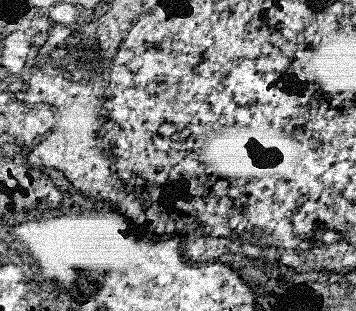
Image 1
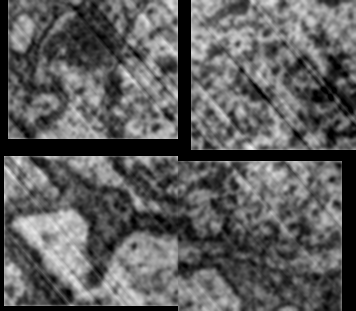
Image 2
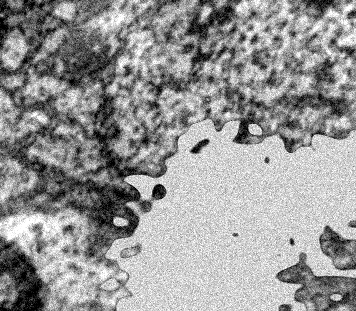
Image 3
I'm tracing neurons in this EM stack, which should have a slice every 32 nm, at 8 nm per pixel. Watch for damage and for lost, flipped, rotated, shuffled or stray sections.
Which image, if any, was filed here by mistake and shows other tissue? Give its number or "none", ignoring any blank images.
none

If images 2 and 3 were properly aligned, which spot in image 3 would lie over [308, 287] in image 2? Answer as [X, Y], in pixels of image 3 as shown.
[323, 282]

